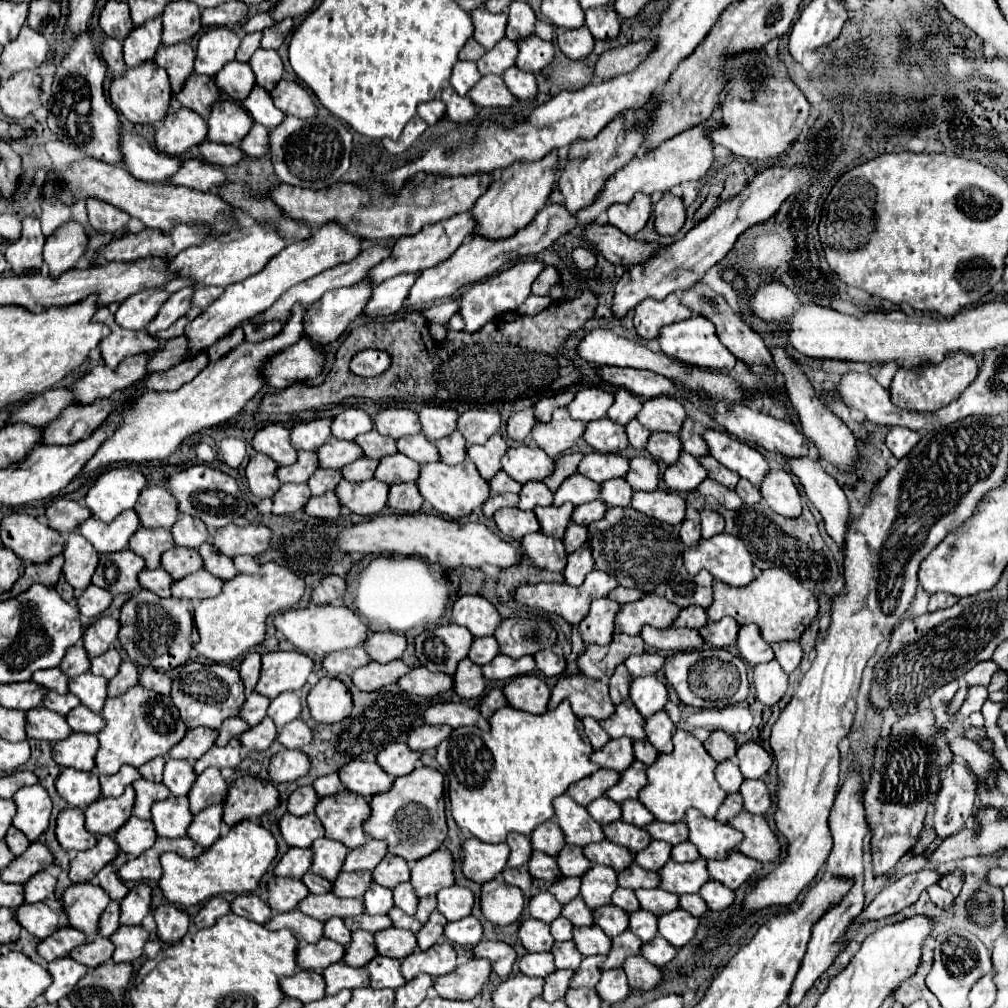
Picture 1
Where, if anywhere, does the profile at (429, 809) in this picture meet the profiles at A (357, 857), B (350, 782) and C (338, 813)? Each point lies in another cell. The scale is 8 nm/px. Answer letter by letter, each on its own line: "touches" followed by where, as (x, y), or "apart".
A: touches (381, 840)
B: touches (385, 791)
C: touches (368, 818)

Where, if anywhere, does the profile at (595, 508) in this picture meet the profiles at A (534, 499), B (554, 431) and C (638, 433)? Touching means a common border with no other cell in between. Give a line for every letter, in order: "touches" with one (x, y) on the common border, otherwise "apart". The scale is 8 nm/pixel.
A: apart
B: apart
C: apart

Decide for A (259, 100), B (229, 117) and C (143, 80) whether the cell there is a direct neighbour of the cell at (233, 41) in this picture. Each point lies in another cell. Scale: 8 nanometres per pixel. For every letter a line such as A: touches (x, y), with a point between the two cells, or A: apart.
A: apart
B: apart
C: apart

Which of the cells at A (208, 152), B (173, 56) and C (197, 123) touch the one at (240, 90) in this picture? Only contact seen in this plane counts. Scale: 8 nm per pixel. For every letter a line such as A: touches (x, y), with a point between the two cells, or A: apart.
A: apart
B: apart
C: apart

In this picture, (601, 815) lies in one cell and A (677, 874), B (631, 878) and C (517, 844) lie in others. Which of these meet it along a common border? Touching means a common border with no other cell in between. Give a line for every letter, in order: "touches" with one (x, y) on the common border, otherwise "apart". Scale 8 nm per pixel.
A: apart
B: apart
C: apart

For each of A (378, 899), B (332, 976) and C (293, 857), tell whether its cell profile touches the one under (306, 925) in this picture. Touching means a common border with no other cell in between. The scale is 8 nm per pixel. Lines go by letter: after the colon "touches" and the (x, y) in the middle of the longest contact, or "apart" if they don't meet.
A: apart
B: apart
C: apart

